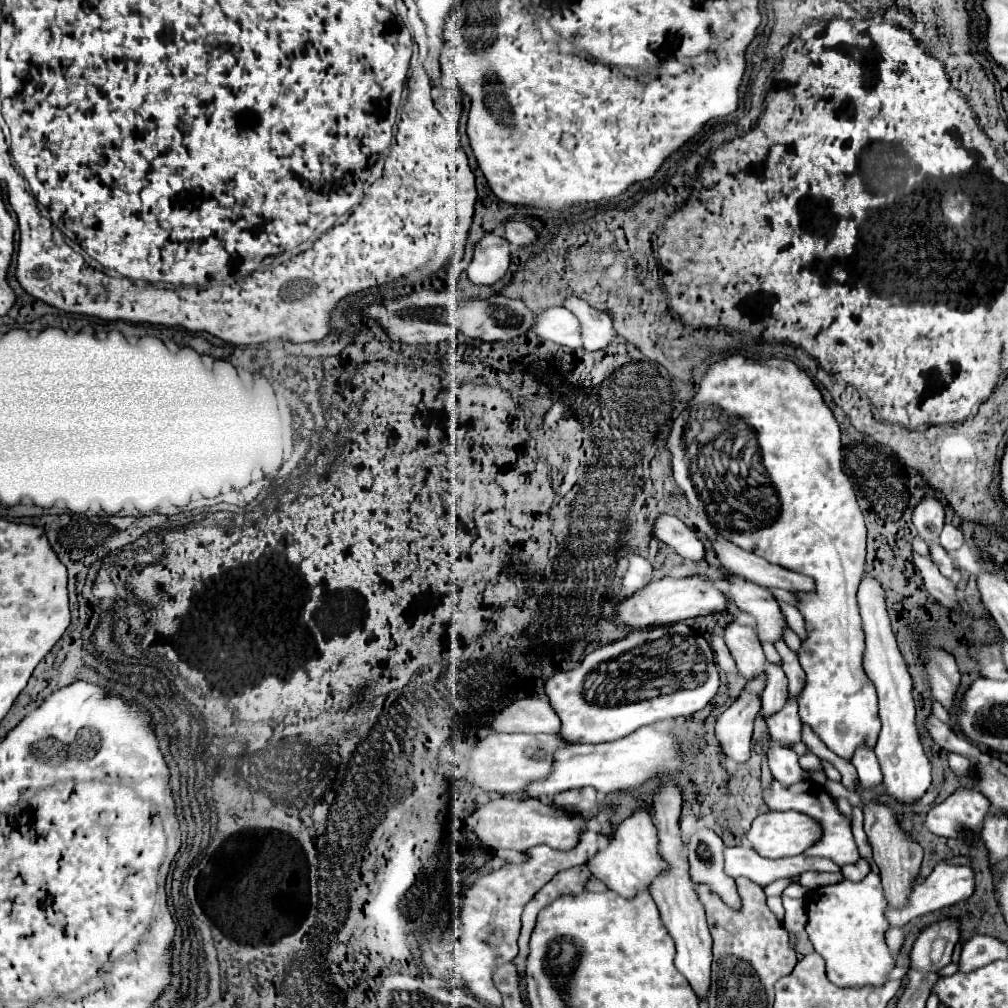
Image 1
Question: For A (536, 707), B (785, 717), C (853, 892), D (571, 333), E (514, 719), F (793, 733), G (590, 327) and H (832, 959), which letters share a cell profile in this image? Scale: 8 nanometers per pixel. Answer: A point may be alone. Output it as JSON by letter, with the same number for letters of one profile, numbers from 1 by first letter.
{"A":1,"B":2,"C":3,"D":4,"E":1,"F":2,"G":5,"H":3}

